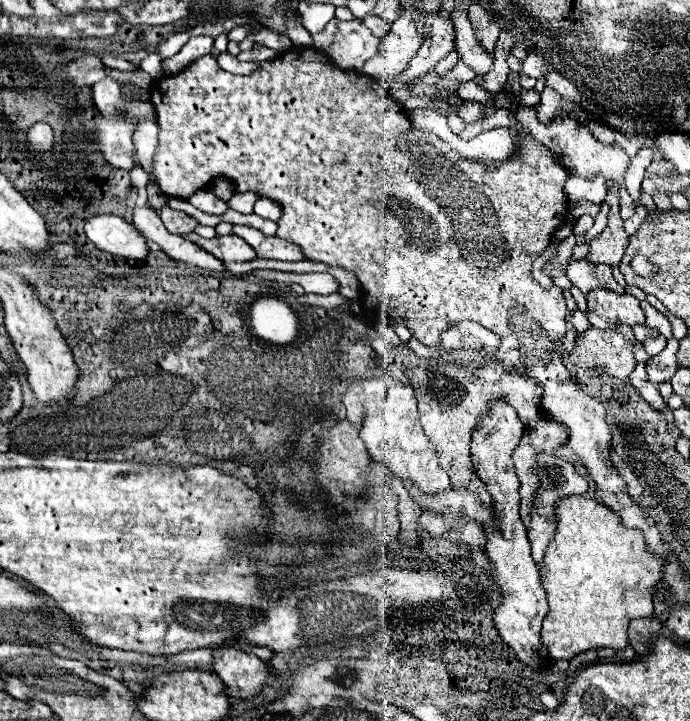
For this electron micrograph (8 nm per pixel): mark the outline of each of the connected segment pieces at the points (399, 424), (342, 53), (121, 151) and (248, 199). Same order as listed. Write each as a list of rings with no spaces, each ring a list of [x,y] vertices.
[[[380,376],[354,382],[342,402],[348,420],[360,424],[360,438],[372,458],[382,466],[390,466],[396,478],[412,482],[424,494],[438,494],[450,488],[450,478],[438,462],[434,442],[418,424],[414,392],[390,392],[390,376]]]
[[[354,18],[350,22],[338,24],[338,36],[336,36],[336,42],[330,48],[328,56],[342,70],[360,72],[364,62],[376,54],[378,44],[380,44],[380,38],[374,36],[364,26],[362,20]]]
[[[100,116],[98,122],[98,142],[104,158],[122,170],[130,170],[134,166],[134,144],[132,132],[134,126],[130,118],[104,118]]]
[[[236,192],[232,198],[227,202],[230,208],[242,213],[251,214],[253,213],[253,208],[255,202],[258,200],[259,196],[253,192],[238,193]]]

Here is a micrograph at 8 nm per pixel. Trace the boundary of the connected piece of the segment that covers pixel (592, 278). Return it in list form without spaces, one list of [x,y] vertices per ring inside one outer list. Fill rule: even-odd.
[[[572,260],[572,262],[568,264],[566,272],[568,272],[570,282],[572,282],[574,286],[578,286],[584,294],[590,294],[592,290],[598,290],[598,288],[610,290],[610,288],[606,286],[606,282],[598,278],[598,274],[596,274],[596,270],[594,270],[594,264],[588,262],[588,260]]]

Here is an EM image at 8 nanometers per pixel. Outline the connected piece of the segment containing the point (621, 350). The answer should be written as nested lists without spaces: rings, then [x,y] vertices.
[[[588,328],[582,332],[570,354],[578,367],[588,369],[602,366],[620,380],[628,380],[630,372],[637,365],[634,360],[634,341],[614,329]]]

